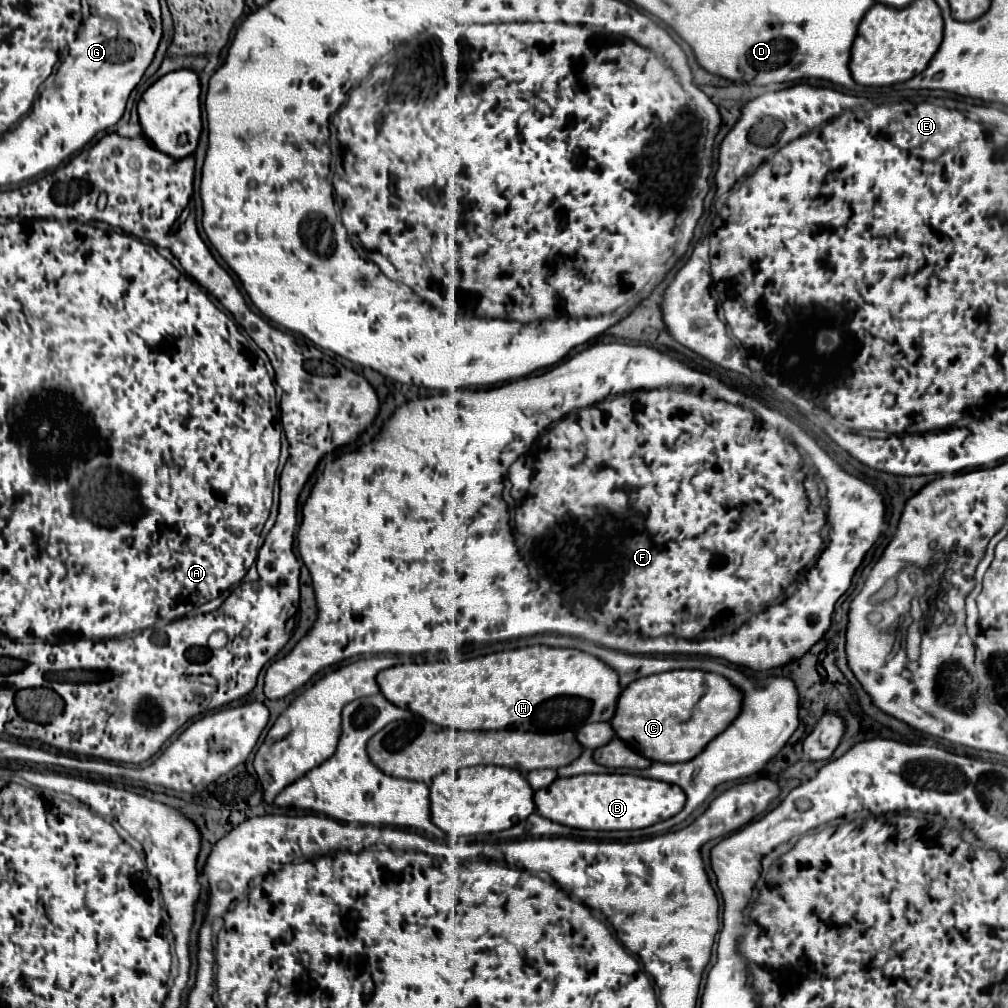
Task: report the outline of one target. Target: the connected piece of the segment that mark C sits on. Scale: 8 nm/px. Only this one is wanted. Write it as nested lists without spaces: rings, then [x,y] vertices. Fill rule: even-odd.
[[[666,671],[642,677],[622,689],[612,729],[630,749],[660,763],[694,759],[740,713],[742,693],[728,679],[706,671]]]

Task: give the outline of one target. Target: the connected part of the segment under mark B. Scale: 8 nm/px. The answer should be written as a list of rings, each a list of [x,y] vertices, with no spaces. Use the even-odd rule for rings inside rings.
[[[604,773],[556,779],[550,787],[538,789],[534,793],[534,803],[538,815],[560,825],[594,831],[630,831],[644,829],[658,821],[674,817],[678,811],[682,811],[686,795],[678,785],[664,781],[644,779],[636,775]]]

